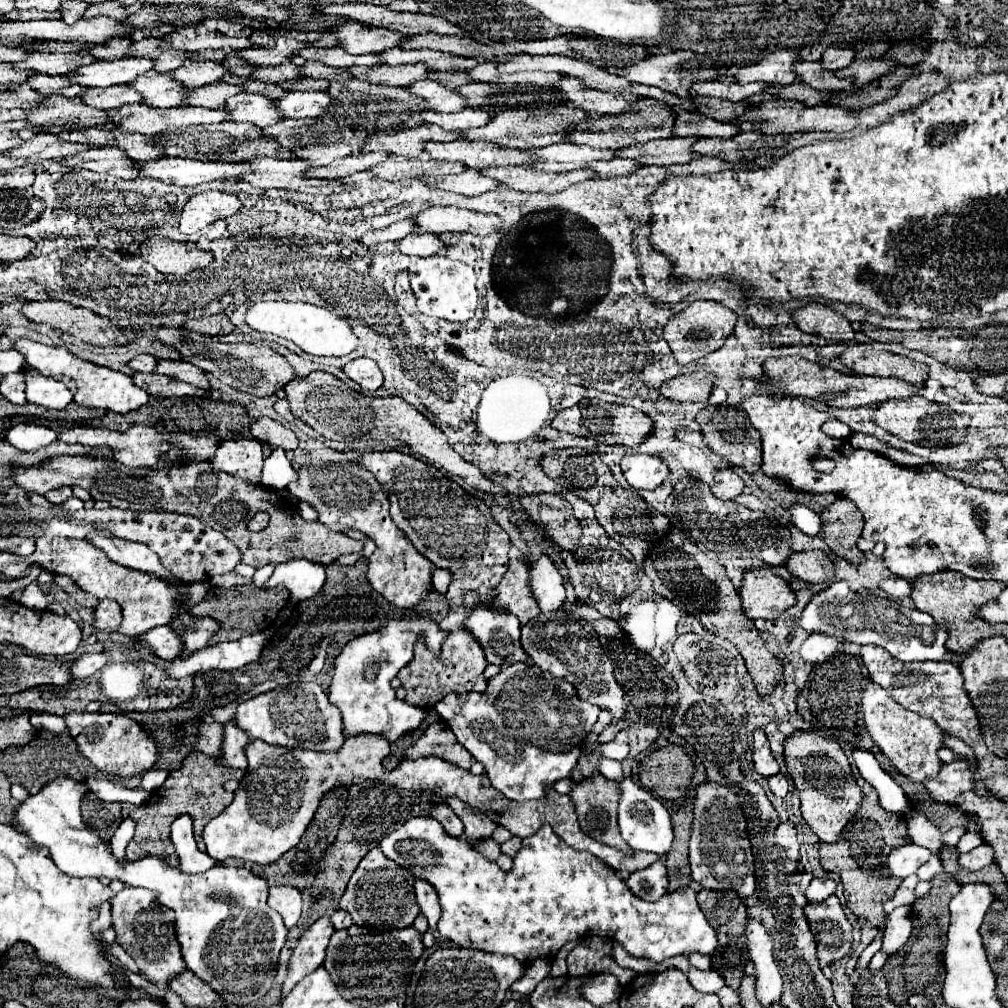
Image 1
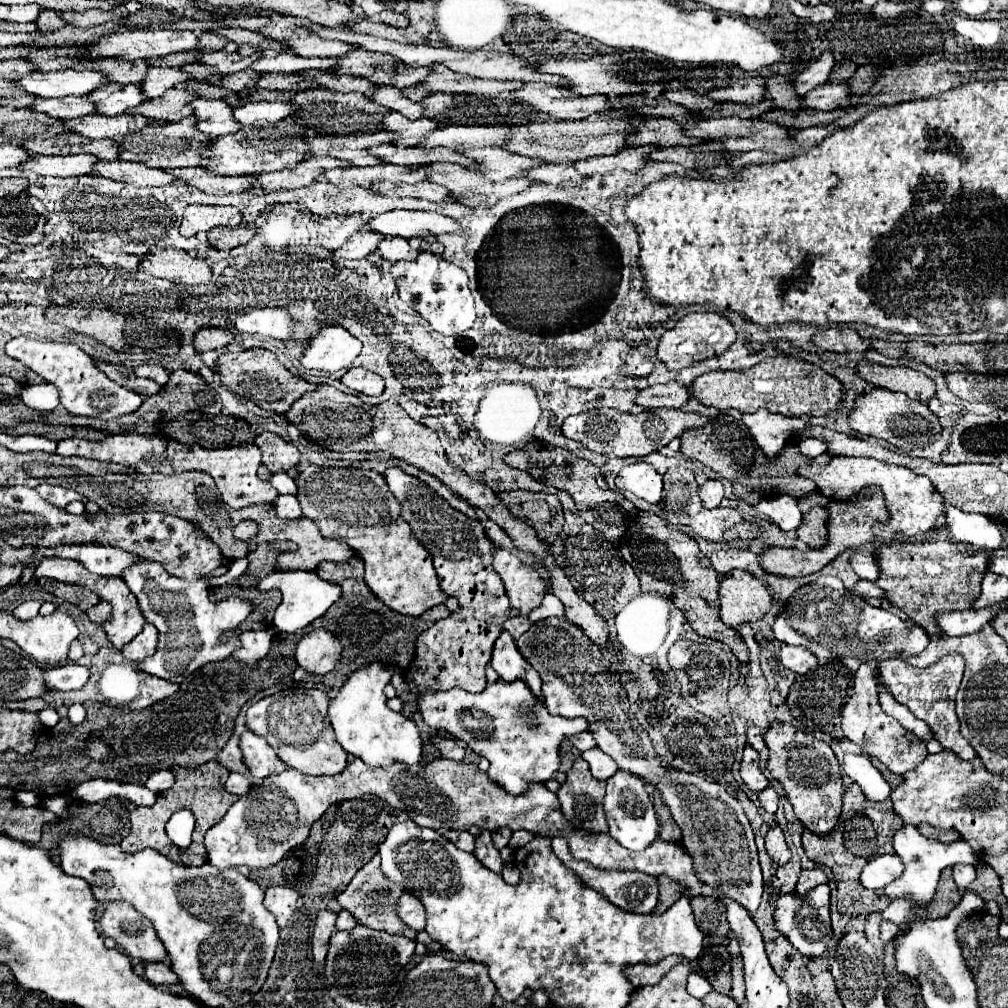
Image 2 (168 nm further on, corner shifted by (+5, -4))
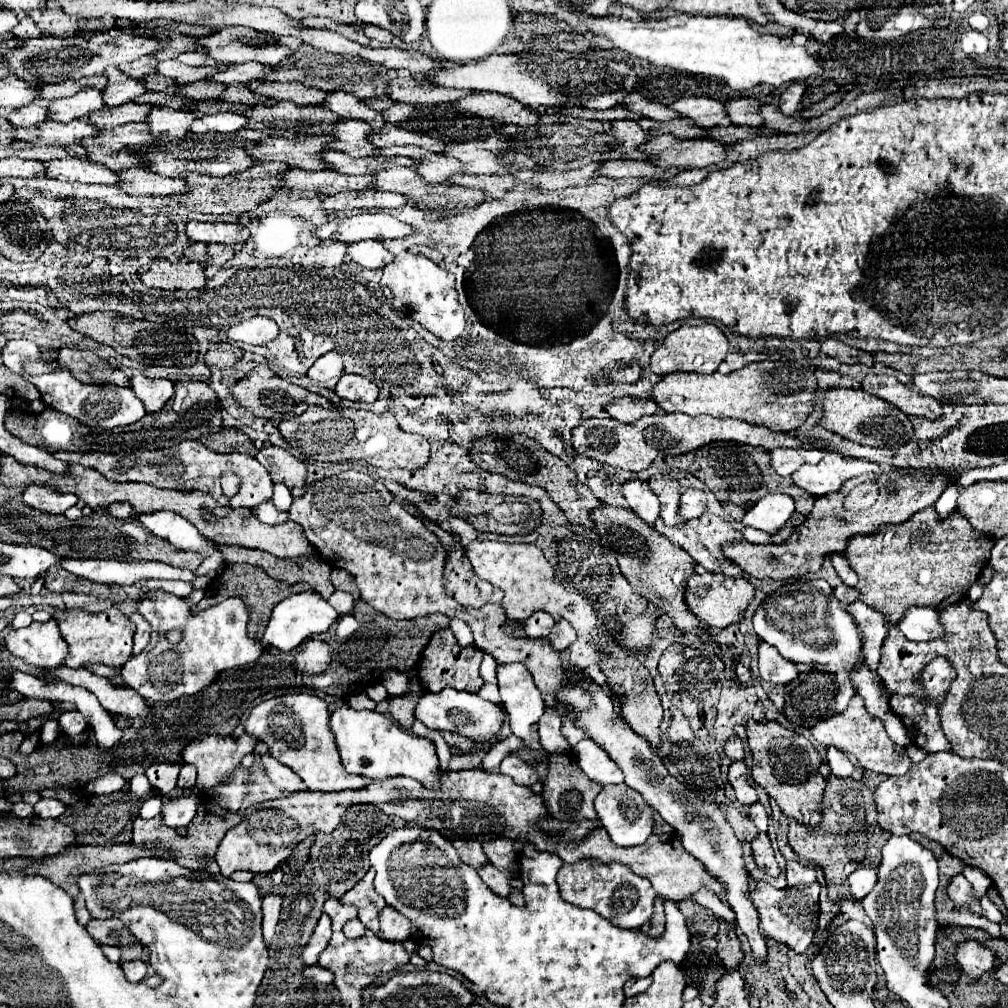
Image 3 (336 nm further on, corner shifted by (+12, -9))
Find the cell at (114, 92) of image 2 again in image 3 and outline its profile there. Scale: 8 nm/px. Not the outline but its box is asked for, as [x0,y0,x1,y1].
[48,89,104,123]

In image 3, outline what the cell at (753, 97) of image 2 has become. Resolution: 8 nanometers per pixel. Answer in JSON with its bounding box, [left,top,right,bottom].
[670,97,726,127]

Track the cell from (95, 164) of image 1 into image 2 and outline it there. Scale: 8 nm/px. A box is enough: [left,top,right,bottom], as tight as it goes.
[21,154,99,176]

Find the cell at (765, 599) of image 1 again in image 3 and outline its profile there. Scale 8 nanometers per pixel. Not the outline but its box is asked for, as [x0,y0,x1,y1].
[684,573,754,625]

